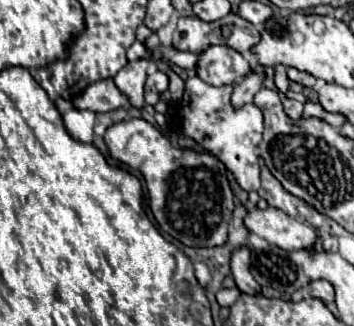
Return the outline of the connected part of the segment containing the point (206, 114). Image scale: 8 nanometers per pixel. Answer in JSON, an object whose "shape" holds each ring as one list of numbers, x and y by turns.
{"shape":[[197,76,185,80,185,92,179,102,181,132,187,138,193,138,205,150,215,154,235,176,239,186,247,192,261,188,261,168,259,168,259,142,263,132,263,114,255,104,241,108,231,106,233,84,211,86]]}

